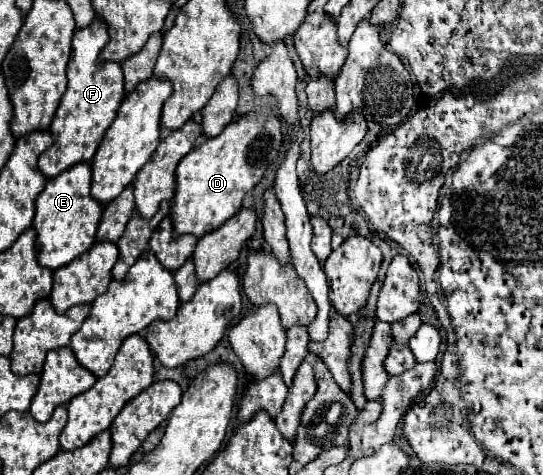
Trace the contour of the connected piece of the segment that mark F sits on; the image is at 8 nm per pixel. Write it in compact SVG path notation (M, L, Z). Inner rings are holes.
M99 18L93 20L87 28L81 28L73 34L73 52L67 68L67 92L55 112L55 118L49 126L53 134L53 146L39 156L39 168L47 178L65 172L77 162L91 162L107 128L117 114L121 100L125 96L125 78L117 62L101 62L99 54L109 42L107 24Z

